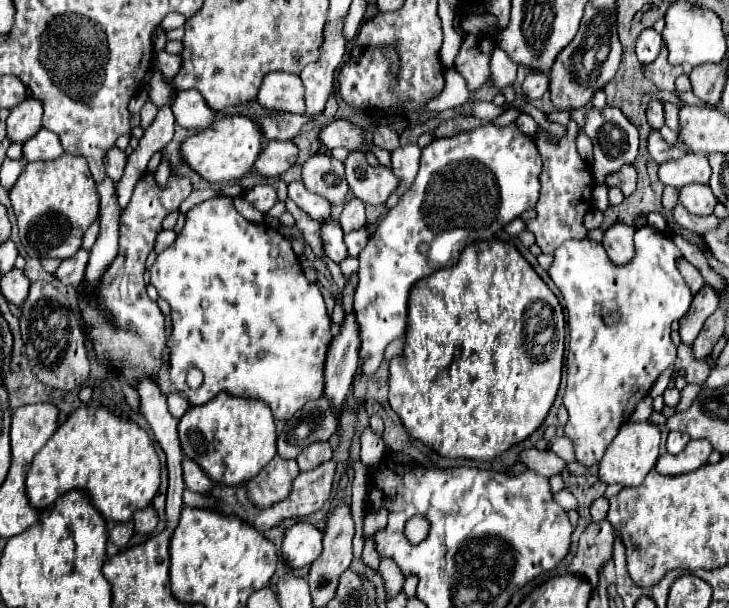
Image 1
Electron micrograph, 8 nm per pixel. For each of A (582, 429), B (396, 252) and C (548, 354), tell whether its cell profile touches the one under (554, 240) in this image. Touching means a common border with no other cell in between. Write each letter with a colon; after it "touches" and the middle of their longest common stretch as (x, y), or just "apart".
A: touches (569, 239)
B: touches (540, 170)
C: apart

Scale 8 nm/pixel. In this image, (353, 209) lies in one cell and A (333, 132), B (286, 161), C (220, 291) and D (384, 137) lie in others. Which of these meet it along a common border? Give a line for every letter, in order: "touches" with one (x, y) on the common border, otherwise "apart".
A: apart
B: apart
C: apart
D: apart

